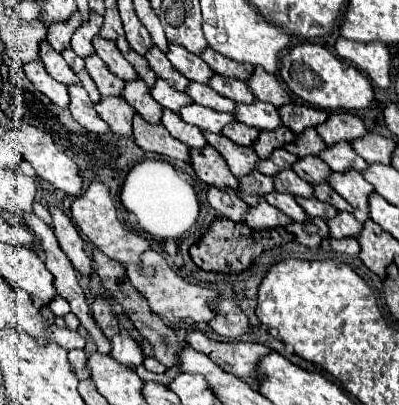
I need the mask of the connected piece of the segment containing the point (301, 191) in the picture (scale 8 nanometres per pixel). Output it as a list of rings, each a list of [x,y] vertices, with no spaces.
[[[284,170],[284,172],[276,174],[274,184],[276,184],[276,190],[284,192],[284,194],[292,192],[292,196],[302,196],[302,198],[312,198],[314,196],[312,184],[304,182],[298,174],[294,174],[294,170]]]

